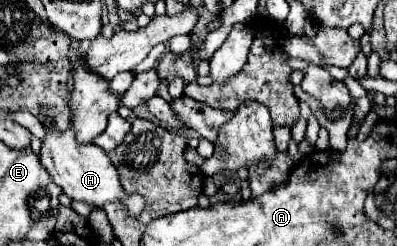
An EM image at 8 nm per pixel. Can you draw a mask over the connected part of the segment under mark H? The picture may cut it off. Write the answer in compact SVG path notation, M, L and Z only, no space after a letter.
M45 129L45 139L43 139L39 161L49 171L55 185L59 185L63 189L63 193L69 195L73 201L87 203L87 205L91 205L91 209L103 209L105 203L119 201L123 205L123 209L127 211L127 215L131 215L131 217L139 217L145 209L145 199L141 195L125 193L125 189L121 187L121 183L117 179L117 169L109 161L107 153L101 151L101 147L97 147L93 143L91 145L77 143L73 131L69 131L69 129L63 133Z

